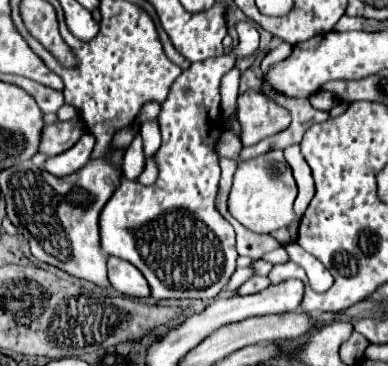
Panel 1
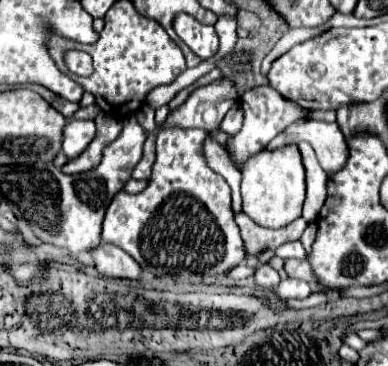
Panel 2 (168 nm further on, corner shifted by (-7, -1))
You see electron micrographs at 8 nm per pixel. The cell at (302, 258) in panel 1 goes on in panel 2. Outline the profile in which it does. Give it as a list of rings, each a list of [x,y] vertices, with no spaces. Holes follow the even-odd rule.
[[[287,242],[275,250],[279,258],[307,258],[307,252],[301,242]]]

